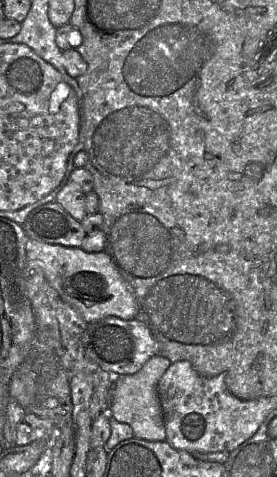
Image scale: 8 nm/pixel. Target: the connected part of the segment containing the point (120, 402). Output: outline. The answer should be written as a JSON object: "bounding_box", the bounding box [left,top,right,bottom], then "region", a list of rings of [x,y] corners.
{"bounding_box":[110,354,170,442],"region":[[[157,354],[151,357],[136,373],[121,375],[115,382],[110,416],[120,423],[128,424],[132,428],[135,438],[151,442],[166,441],[165,423],[157,385],[170,364],[168,358]]]}

